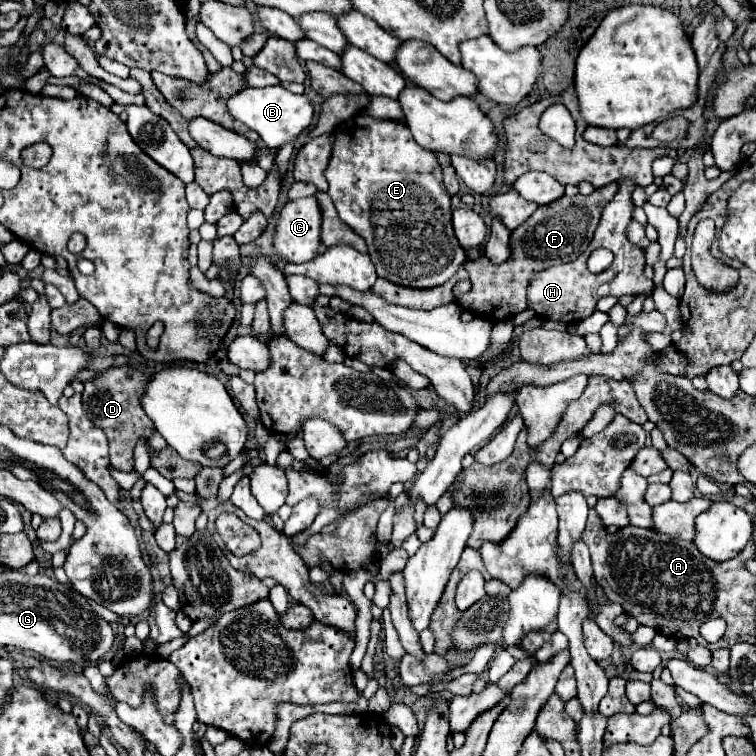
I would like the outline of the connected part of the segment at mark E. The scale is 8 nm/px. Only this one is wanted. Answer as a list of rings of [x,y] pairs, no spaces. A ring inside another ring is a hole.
[[[364,111],[340,123],[334,129],[332,157],[326,169],[328,195],[332,197],[340,219],[368,243],[368,255],[376,265],[378,277],[406,287],[436,287],[448,281],[466,259],[452,229],[450,195],[442,183],[442,171],[436,153],[420,147],[408,127],[396,119],[376,119]]]

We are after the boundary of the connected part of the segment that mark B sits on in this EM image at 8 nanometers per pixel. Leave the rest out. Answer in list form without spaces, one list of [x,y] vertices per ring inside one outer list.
[[[282,85],[262,87],[262,89],[244,87],[236,95],[228,97],[226,109],[236,121],[254,129],[260,135],[262,143],[268,147],[282,147],[292,137],[298,137],[312,123],[312,115],[314,115],[314,109],[306,99],[306,95],[294,95]]]

